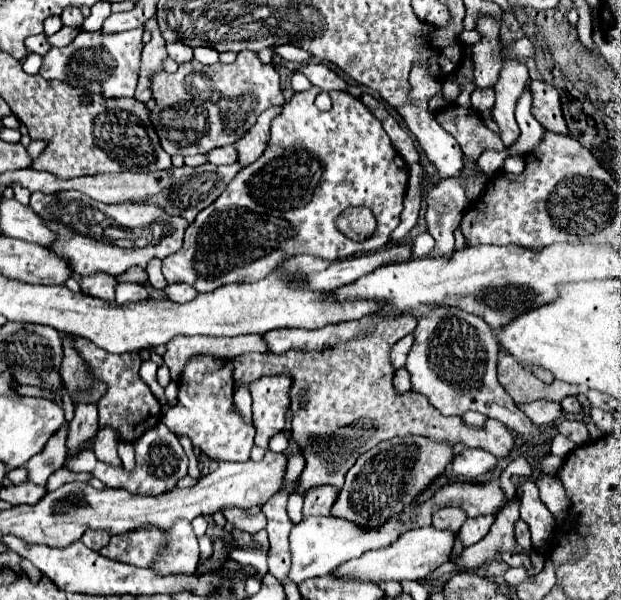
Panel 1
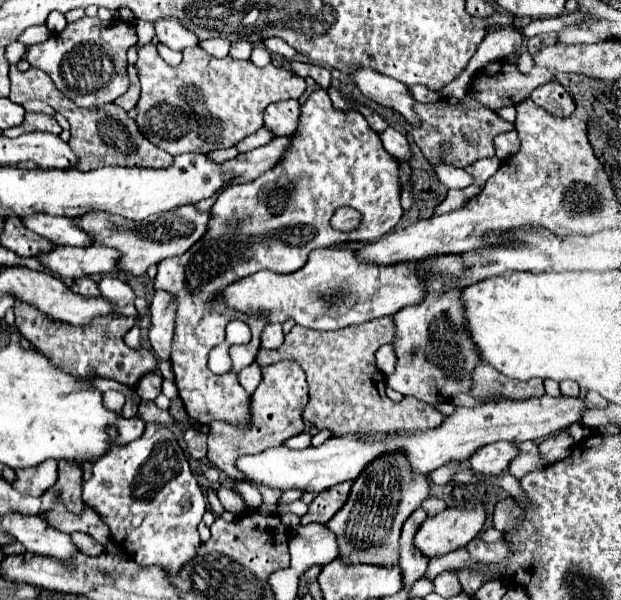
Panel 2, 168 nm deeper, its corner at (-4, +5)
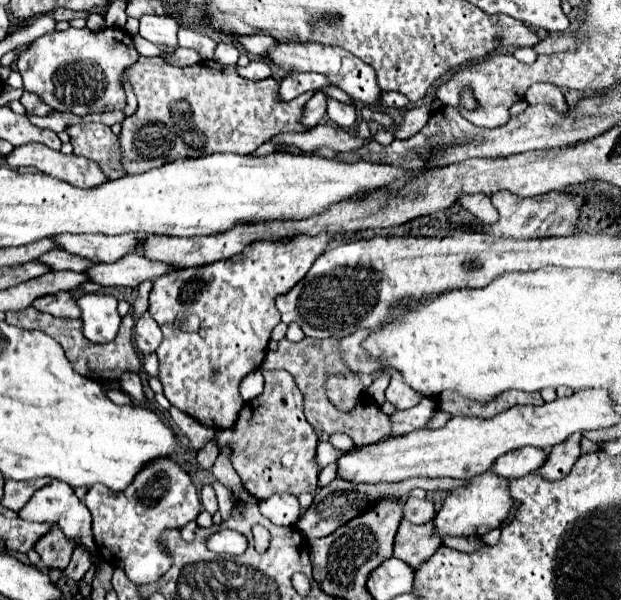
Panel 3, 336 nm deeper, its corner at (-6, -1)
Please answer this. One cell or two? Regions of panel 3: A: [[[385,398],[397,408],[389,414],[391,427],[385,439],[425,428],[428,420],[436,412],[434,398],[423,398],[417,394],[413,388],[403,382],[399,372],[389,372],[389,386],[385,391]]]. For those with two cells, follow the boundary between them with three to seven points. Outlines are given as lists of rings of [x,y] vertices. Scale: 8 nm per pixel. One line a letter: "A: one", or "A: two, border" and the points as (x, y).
A: two, border (422, 397), (410, 408), (396, 409)

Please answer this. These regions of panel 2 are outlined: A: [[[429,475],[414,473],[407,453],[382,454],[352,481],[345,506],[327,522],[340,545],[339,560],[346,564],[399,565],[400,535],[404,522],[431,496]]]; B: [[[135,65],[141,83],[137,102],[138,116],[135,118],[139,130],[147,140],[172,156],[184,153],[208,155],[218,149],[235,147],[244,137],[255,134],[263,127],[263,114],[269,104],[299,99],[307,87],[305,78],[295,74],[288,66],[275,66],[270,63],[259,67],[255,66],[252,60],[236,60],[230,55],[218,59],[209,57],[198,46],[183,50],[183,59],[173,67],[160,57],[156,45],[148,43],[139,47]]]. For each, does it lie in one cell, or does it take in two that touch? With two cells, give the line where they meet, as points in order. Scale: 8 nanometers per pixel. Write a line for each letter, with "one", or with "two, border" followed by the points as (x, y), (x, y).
A: one
B: one

